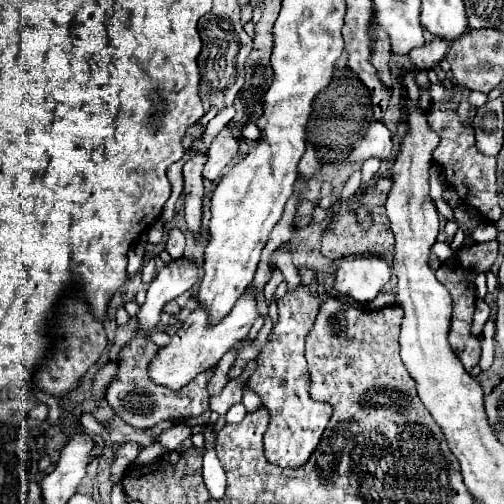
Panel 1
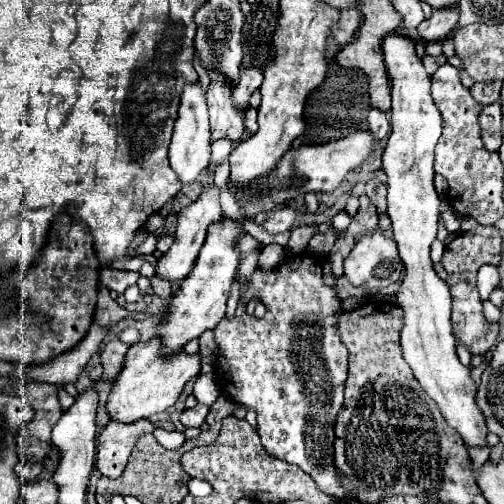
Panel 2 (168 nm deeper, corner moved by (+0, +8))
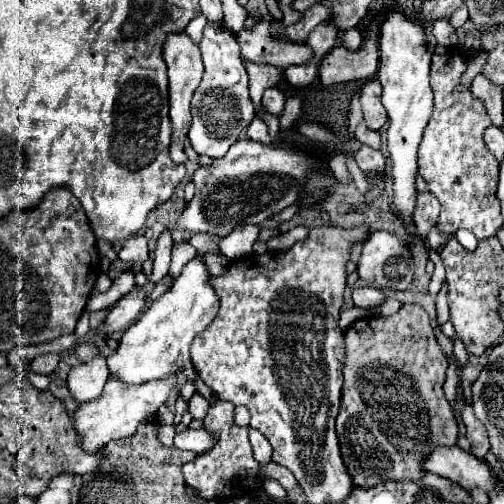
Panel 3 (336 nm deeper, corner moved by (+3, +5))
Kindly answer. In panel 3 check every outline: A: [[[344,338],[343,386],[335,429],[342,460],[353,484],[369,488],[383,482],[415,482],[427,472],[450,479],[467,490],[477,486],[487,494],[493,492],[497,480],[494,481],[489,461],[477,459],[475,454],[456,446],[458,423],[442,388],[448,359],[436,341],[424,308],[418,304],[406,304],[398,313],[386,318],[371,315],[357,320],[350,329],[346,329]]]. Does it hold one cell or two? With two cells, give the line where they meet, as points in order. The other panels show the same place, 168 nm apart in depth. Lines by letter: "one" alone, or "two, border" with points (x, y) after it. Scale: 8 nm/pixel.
A: two, border (455, 446), (438, 446), (422, 462), (422, 467), (425, 471)

